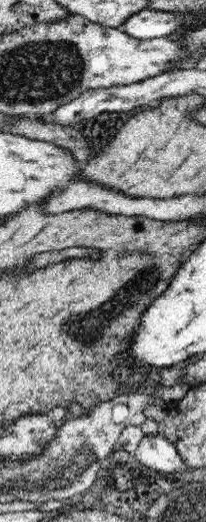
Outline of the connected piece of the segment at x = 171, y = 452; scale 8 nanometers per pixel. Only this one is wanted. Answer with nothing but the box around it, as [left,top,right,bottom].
[132,434,183,472]

